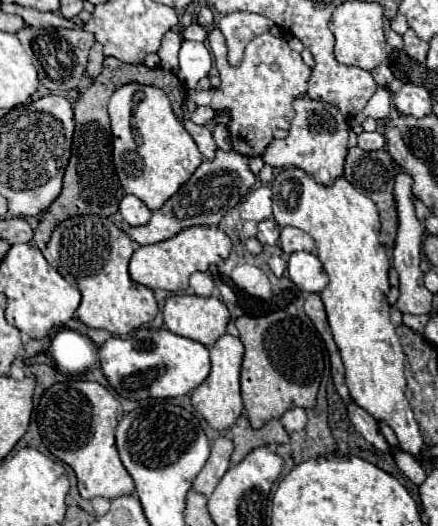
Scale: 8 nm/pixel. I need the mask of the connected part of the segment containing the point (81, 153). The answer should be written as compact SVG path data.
M107 57L103 63L103 71L99 73L99 77L95 77L95 81L91 83L91 87L85 91L85 95L79 99L79 103L75 105L75 135L73 135L73 151L71 151L71 159L69 165L65 169L65 177L63 177L63 191L61 195L51 203L51 207L45 211L43 219L39 221L39 227L35 229L35 243L47 243L53 229L75 215L111 215L117 211L123 189L121 183L115 175L115 167L113 167L113 135L111 135L111 123L109 123L109 115L107 115L107 103L109 97L115 93L115 89L119 89L125 83L143 83L143 85L155 85L161 87L167 97L171 99L173 111L177 113L177 117L181 117L181 105L185 101L185 89L183 83L167 69L149 69L143 63L139 65L127 65L117 61L115 57Z

